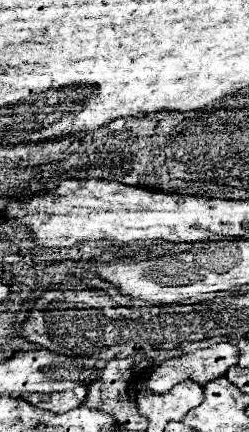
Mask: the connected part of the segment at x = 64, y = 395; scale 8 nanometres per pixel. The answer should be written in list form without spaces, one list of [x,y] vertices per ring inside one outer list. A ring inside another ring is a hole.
[[[80,384],[74,390],[64,390],[64,392],[54,392],[54,394],[20,394],[20,396],[30,400],[34,406],[40,406],[40,408],[64,414],[64,412],[74,410],[74,408],[84,404],[86,390],[88,390],[88,386]]]

